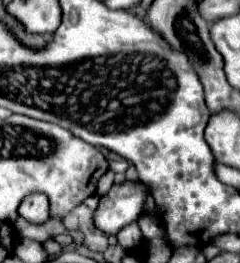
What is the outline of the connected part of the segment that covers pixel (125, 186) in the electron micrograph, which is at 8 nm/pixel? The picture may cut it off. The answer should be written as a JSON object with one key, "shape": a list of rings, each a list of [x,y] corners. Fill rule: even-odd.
{"shape":[[[122,181],[112,185],[112,189],[100,199],[94,213],[96,229],[104,235],[116,235],[124,225],[142,215],[148,195],[150,189],[142,181]]]}

